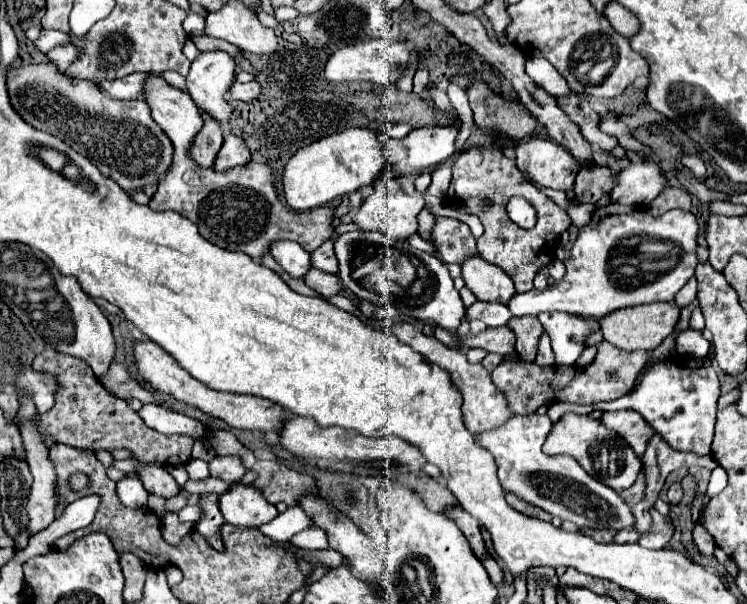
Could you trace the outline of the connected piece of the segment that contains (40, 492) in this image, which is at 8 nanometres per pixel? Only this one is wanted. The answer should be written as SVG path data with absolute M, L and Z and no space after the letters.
M25 398L25 402L21 402L21 408L19 408L19 418L21 418L21 436L23 436L23 442L25 442L25 450L27 450L27 464L29 464L30 472L33 474L33 486L31 486L31 496L29 496L29 504L27 504L29 530L31 530L31 536L33 536L55 520L53 510L55 510L55 502L57 502L57 490L55 490L55 466L47 458L49 450L41 442L41 436L39 436L37 428L33 426L33 422L29 422L31 416L37 416L37 410L35 410L33 402Z

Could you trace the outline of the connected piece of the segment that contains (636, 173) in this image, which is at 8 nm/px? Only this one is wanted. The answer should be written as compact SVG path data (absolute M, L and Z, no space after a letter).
M653 160L629 162L629 166L617 174L617 186L611 192L611 200L631 206L647 206L667 186L667 180L659 168L661 166Z

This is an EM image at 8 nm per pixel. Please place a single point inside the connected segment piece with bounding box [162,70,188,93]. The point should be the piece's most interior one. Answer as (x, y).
(173, 78)

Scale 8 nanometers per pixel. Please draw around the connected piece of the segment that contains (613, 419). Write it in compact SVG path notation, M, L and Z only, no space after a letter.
M619 410L619 412L605 412L601 416L601 422L615 430L621 438L629 442L629 446L635 450L637 456L645 454L645 448L655 434L655 430L645 422L645 418L631 410Z

